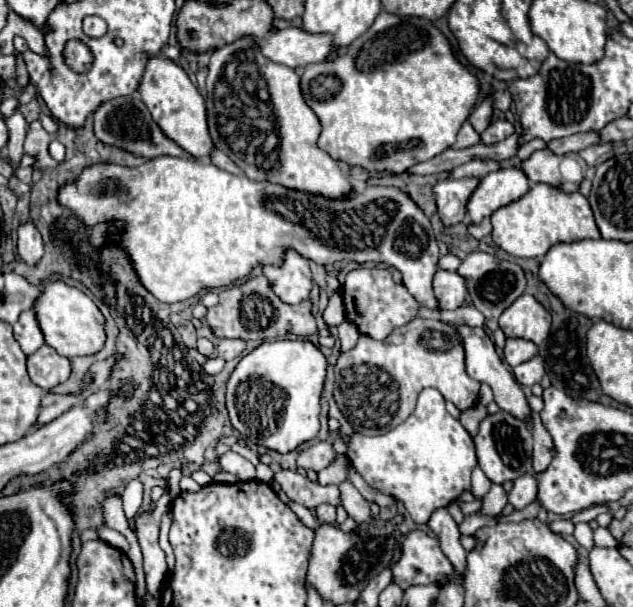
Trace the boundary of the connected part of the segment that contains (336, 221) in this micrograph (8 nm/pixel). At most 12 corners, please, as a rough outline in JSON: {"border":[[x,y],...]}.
{"border":[[212,162],[94,164],[60,190],[162,302],[294,250],[382,262],[436,308],[400,188],[320,198]]}

